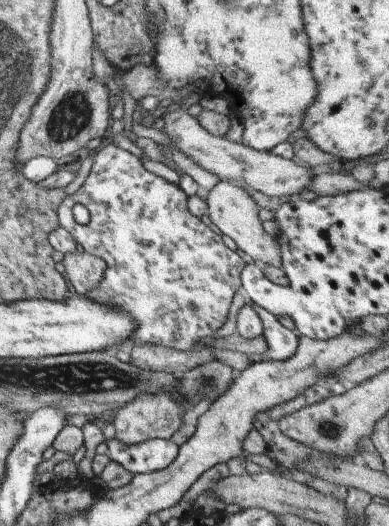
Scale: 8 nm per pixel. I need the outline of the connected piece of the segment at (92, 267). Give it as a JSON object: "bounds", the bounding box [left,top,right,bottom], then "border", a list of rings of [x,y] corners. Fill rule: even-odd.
{"bounds":[62,252,107,296],"border":[[[71,252],[62,260],[65,277],[72,282],[73,288],[82,296],[102,282],[107,264],[102,258],[89,252]]]}

